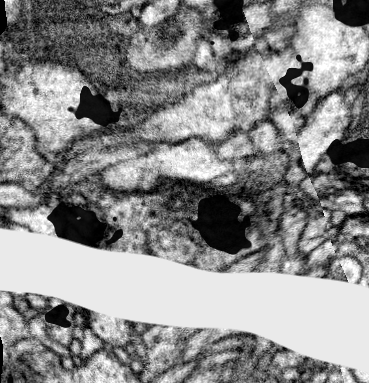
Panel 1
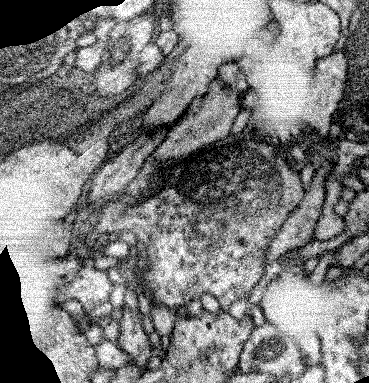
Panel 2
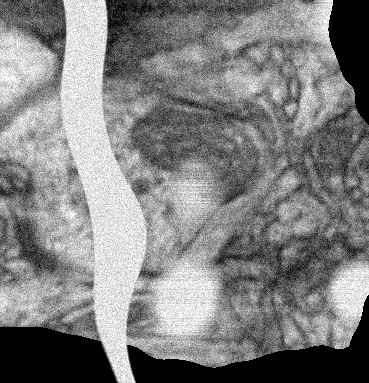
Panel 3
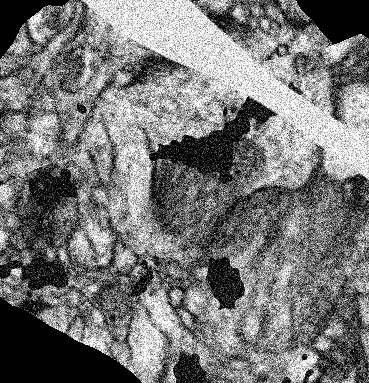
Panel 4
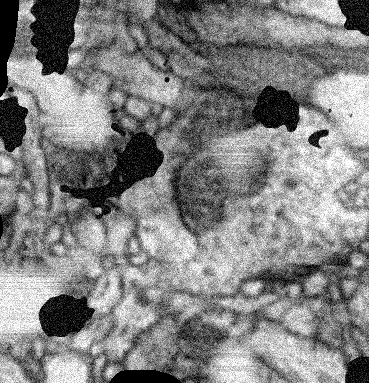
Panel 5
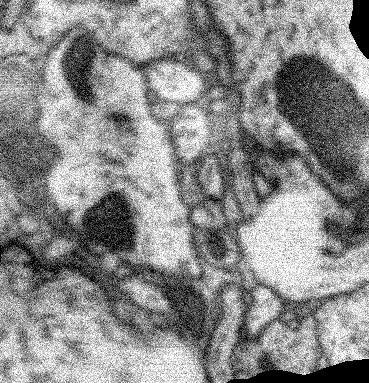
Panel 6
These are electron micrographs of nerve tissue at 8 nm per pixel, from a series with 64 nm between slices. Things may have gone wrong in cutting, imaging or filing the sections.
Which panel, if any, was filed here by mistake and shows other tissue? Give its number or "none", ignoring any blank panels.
6

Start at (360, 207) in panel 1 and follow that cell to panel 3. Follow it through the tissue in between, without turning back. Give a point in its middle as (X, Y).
(289, 210)

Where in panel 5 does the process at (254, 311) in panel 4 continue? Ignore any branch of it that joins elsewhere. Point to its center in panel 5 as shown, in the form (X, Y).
(155, 57)

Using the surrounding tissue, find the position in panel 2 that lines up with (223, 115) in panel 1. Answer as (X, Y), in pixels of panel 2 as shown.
(203, 68)

